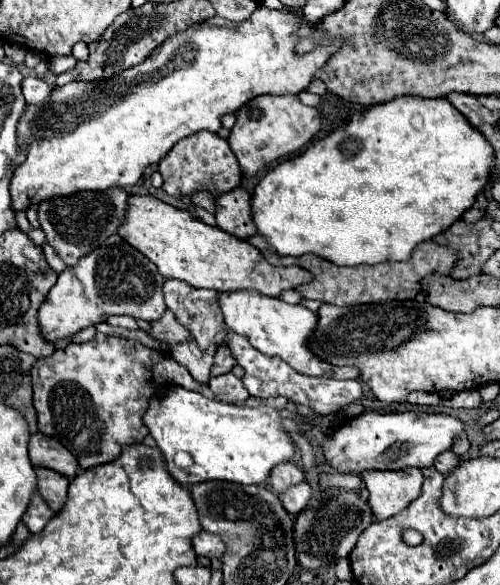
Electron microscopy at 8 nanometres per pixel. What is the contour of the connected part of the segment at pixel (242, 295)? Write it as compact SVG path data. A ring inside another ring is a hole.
M234 291L218 295L224 321L236 333L242 333L250 339L252 347L262 351L264 355L282 357L292 369L304 375L330 377L330 379L358 379L358 367L336 367L310 351L310 337L318 327L318 315L306 309L304 305L288 305L282 299L270 299L266 295L258 295L256 291Z

